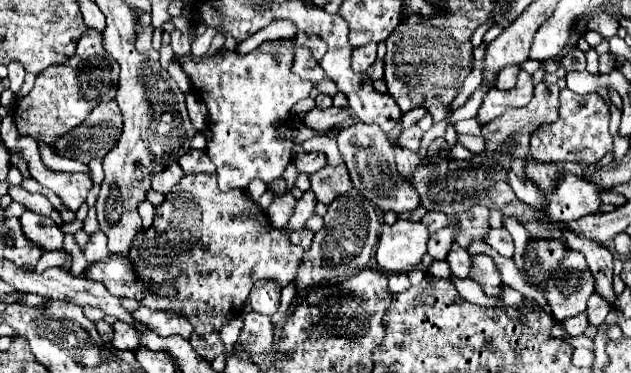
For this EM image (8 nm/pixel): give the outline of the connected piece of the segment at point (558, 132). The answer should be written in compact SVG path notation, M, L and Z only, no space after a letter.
M570 89L560 91L560 115L552 125L540 127L530 139L530 155L536 161L578 161L596 165L608 151L612 151L612 135L608 131L610 111L598 93L578 95Z

